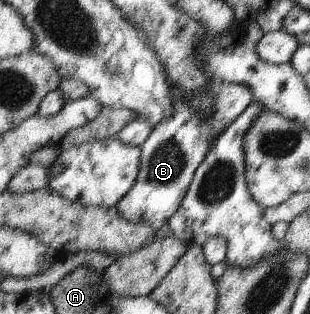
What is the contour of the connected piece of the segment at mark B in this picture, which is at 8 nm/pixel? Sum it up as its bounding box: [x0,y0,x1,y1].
[114,82,255,230]

